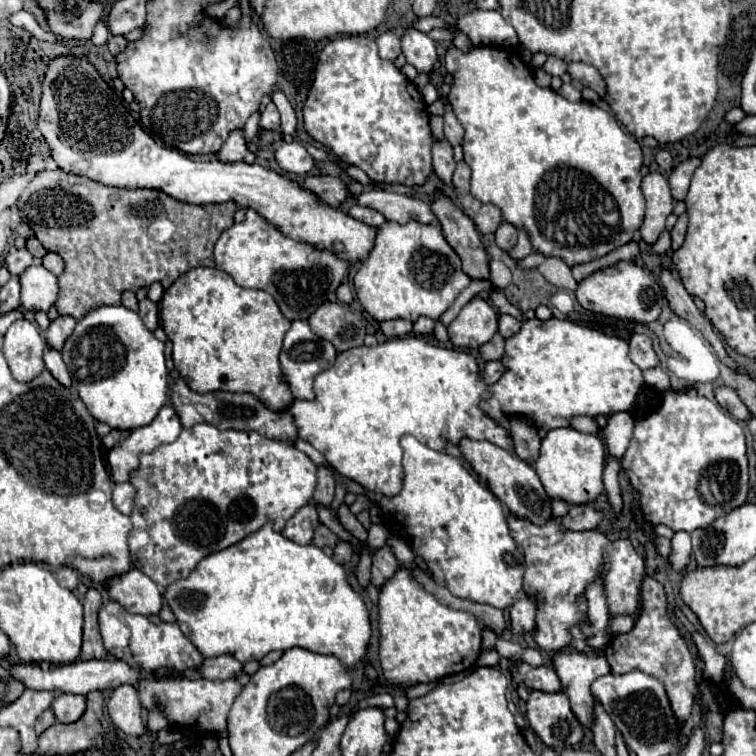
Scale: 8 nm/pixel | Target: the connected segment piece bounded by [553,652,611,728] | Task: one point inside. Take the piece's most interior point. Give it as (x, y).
(576, 671)

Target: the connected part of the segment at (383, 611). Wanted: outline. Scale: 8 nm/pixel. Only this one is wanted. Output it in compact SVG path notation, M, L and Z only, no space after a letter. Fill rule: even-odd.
M401 566L379 592L379 660L385 680L399 686L433 682L469 670L481 654L481 628L465 610L443 606L415 580L415 566Z

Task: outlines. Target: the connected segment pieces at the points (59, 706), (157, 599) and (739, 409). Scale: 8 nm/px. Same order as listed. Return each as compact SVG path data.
M59 694L53 700L51 708L55 712L57 722L71 724L71 722L77 722L85 714L87 698L85 696L77 696L77 694Z
M133 568L125 576L109 582L109 596L127 612L141 616L157 616L165 604L163 590L141 570Z
M717 386L717 388L715 388L715 398L717 398L717 402L719 402L725 410L729 410L735 418L747 420L749 410L747 410L747 406L741 402L739 394L737 394L733 388L729 388L729 386Z

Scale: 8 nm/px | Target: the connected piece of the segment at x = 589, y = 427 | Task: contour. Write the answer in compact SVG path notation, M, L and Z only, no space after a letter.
M573 416L569 426L575 428L575 430L579 430L579 432L589 432L589 434L597 434L597 430L599 430L599 426L595 424L595 420L589 418L589 416Z

